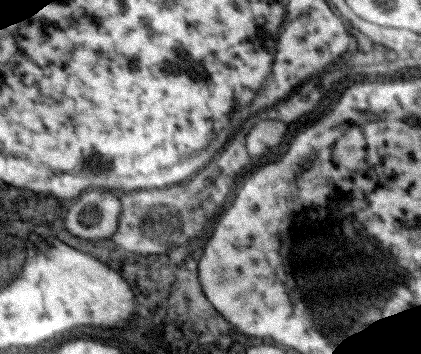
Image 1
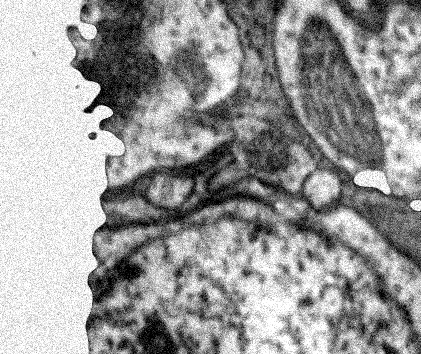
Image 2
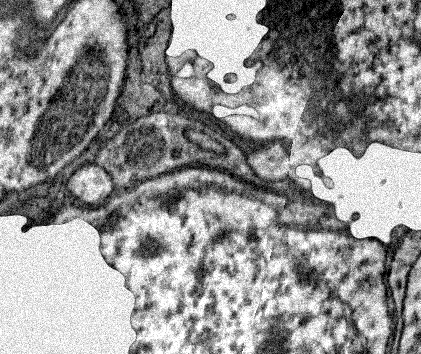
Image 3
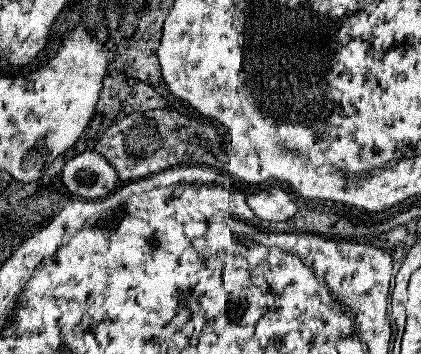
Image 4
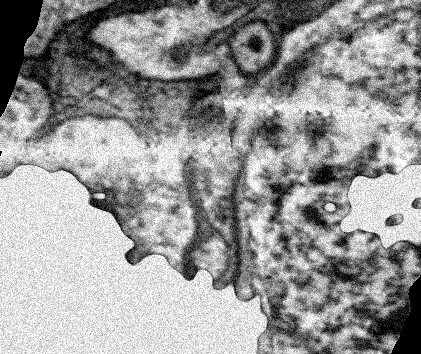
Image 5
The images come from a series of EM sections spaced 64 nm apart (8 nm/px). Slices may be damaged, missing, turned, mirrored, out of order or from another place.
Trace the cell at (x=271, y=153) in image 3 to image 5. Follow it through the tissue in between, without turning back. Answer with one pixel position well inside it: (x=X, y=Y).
(x=211, y=258)

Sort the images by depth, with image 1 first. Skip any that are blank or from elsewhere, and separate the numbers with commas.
1, 4, 5, 3, 2

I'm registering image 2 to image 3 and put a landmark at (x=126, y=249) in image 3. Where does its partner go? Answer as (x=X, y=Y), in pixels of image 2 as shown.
(x=309, y=280)

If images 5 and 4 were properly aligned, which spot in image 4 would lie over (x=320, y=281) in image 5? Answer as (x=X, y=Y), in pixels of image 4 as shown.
(x=294, y=333)

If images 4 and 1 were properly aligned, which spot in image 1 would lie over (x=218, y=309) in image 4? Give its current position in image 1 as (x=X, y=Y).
(x=149, y=38)

